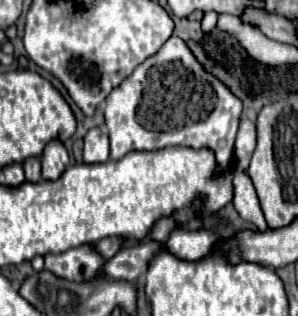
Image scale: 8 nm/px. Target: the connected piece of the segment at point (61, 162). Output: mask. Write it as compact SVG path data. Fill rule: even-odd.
M53 139L47 143L41 155L41 176L42 179L57 179L65 171L69 163L69 153L65 145L59 139Z

